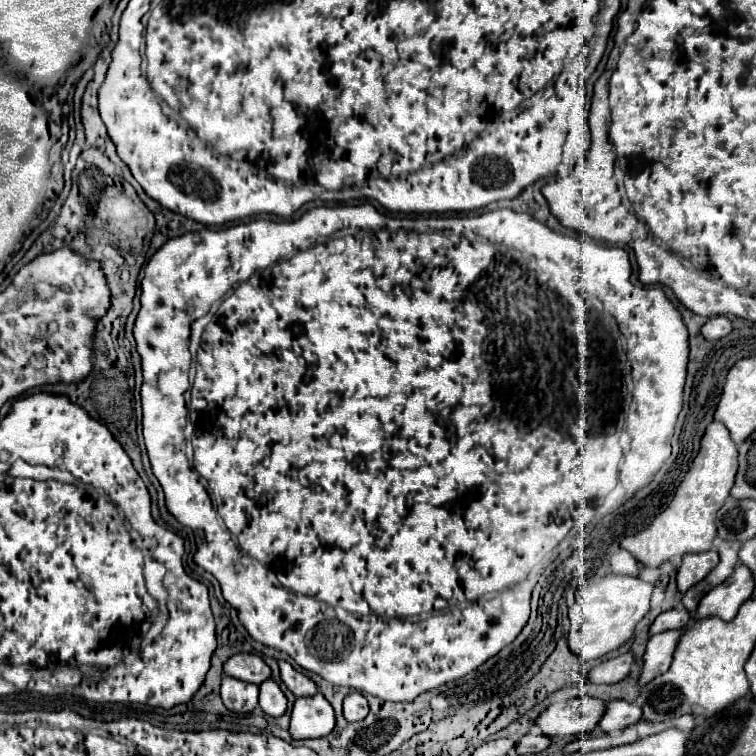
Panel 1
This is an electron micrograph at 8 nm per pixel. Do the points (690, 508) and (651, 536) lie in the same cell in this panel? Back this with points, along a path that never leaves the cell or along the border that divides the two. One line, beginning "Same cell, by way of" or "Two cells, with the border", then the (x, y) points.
Same cell, by way of (677, 528)

